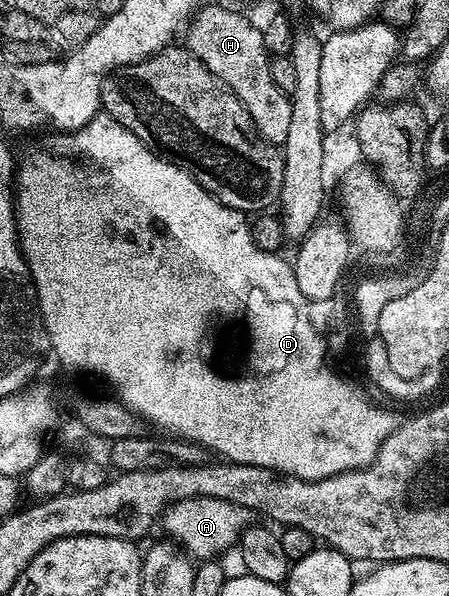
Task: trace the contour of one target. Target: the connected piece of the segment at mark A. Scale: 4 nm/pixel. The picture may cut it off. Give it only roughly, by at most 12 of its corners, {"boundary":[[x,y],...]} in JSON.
{"boundary":[[195,496],[168,505],[162,528],[203,562],[235,545],[247,508]]}

